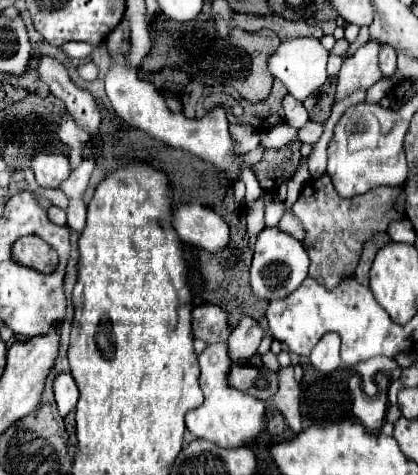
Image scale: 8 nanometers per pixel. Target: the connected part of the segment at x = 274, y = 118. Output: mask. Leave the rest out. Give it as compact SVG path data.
M275 80L271 96L265 102L251 104L251 102L239 98L241 106L245 110L243 116L241 116L241 124L251 124L257 132L265 132L265 130L269 130L273 126L283 124L281 100L285 98L285 94L287 94L287 88L279 80Z

